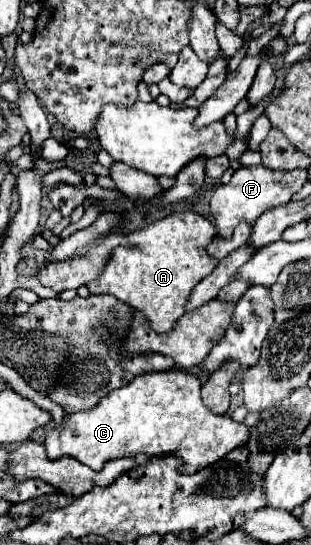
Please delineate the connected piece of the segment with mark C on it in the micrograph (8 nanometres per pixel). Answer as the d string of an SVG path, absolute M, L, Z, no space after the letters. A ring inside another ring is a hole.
M153 371L137 375L129 385L109 393L91 411L75 413L67 419L63 431L47 433L45 449L51 459L71 455L83 465L99 471L107 461L147 453L153 457L175 455L183 459L183 473L195 473L205 465L225 459L229 451L243 445L249 429L231 419L231 415L215 415L201 401L199 377L185 371Z

